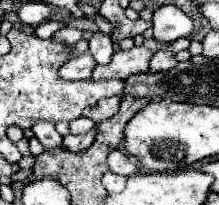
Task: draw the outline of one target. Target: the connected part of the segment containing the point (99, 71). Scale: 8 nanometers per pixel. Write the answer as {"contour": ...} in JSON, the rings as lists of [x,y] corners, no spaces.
{"contour":[[[134,46],[130,50],[120,50],[112,56],[112,62],[106,66],[96,66],[92,72],[92,80],[110,80],[110,78],[118,78],[118,80],[126,80],[132,74],[138,72],[148,72],[148,64],[152,58],[152,50],[144,48],[144,46]]]}

